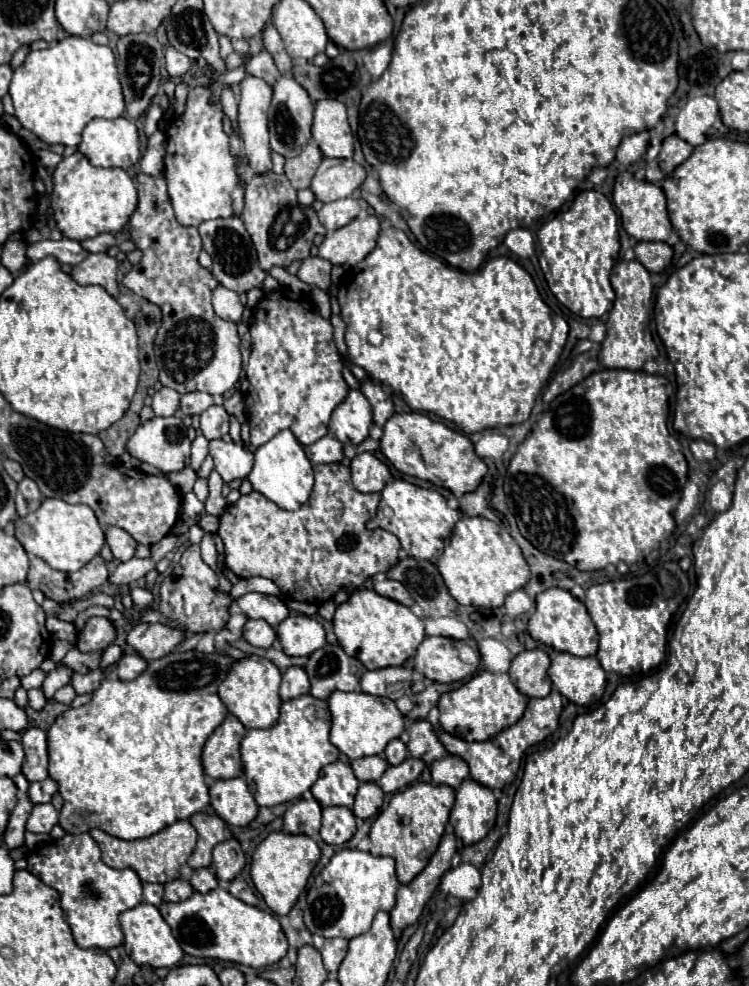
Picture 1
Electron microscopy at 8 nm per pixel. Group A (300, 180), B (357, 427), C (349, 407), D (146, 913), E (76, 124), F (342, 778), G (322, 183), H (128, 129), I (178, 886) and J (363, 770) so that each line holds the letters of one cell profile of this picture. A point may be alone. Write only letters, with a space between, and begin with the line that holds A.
A
B C
D
E
F
G
H
I
J

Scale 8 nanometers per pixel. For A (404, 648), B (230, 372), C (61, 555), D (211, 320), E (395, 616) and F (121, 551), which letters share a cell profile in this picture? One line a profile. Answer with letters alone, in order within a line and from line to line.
A E
B D
C
F

